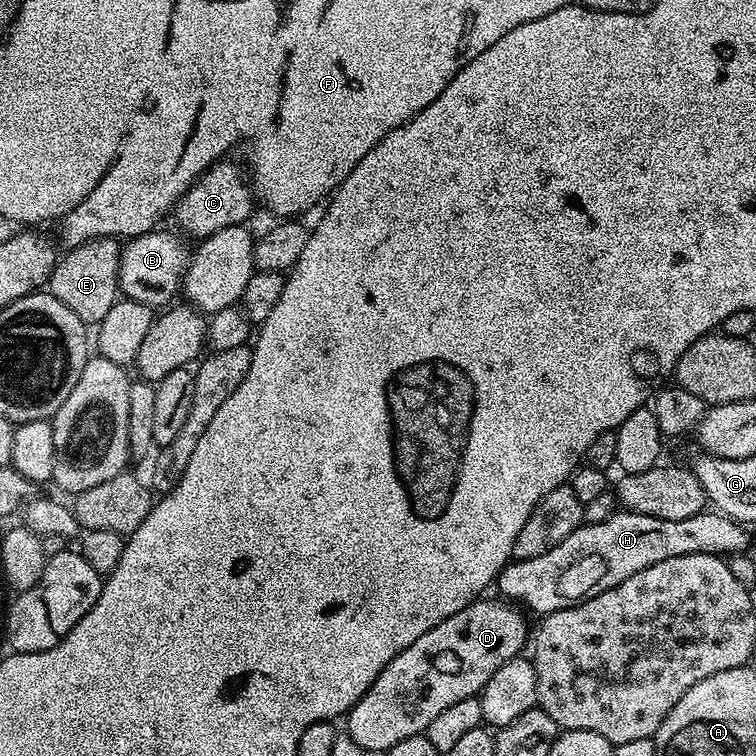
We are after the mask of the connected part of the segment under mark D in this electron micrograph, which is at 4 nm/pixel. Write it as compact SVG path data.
M500 598L488 599L475 600L470 606L466 606L466 610L458 610L458 614L446 618L446 622L438 622L434 630L422 634L418 642L406 646L402 654L398 654L384 667L382 674L374 678L370 690L366 690L366 694L362 694L362 698L358 698L356 705L346 714L346 733L354 743L368 751L380 751L384 754L388 749L398 746L402 738L427 733L430 722L434 722L434 718L438 718L442 710L454 706L454 702L462 702L462 698L479 697L486 682L490 682L494 670L498 670L498 666L506 666L506 662L517 659L523 653L520 651L523 650L524 643L525 648L529 643L530 628L528 632L528 624L519 612L520 608Z

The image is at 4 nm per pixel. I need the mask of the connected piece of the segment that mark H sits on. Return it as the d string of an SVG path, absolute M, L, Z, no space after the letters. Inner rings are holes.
M616 510L604 522L583 524L569 538L560 542L558 546L541 557L526 560L511 561L497 576L496 588L505 599L523 604L545 616L560 609L569 608L590 597L604 593L616 585L620 585L626 578L632 577L646 566L656 562L666 561L668 558L684 557L686 554L710 553L712 555L729 556L745 553L750 540L743 525L714 510L705 510L696 515L680 520L664 520L652 518L647 514Z

